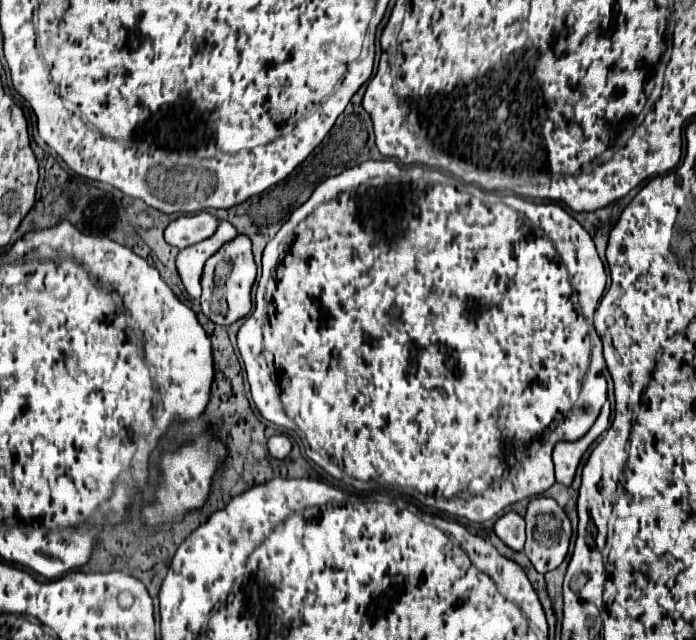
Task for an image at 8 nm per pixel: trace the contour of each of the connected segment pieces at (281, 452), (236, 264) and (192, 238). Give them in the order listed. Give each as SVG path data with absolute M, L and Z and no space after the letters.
M274 435L268 441L268 451L276 459L286 459L290 455L290 451L292 451L292 443L290 443L290 439L286 435Z
M238 235L234 241L226 243L214 257L206 261L202 273L202 297L200 297L202 311L212 323L224 329L228 329L238 319L246 317L252 309L250 293L256 279L256 265L250 247L252 247L250 239L246 235Z
M208 211L194 213L194 215L182 215L166 227L164 239L166 239L166 243L170 243L178 249L186 249L194 243L208 239L216 231L218 225L220 225L220 221L214 215L210 215Z

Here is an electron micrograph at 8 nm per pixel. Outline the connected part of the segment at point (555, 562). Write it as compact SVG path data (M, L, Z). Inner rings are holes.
M538 497L538 499L530 501L528 513L524 519L526 519L526 547L524 547L526 557L532 561L532 565L538 573L544 575L548 571L554 571L564 561L564 557L568 553L570 537L572 537L572 527L570 527L570 521L568 521L564 509L554 499Z

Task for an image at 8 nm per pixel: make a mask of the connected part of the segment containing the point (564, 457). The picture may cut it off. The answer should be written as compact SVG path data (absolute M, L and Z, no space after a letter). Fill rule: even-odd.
M606 403L600 411L600 417L596 419L596 423L592 425L592 429L576 439L576 441L560 441L556 443L554 447L554 465L556 465L556 481L562 483L562 485L570 485L574 475L576 475L576 469L578 469L578 463L584 455L584 451L610 427L610 403Z

